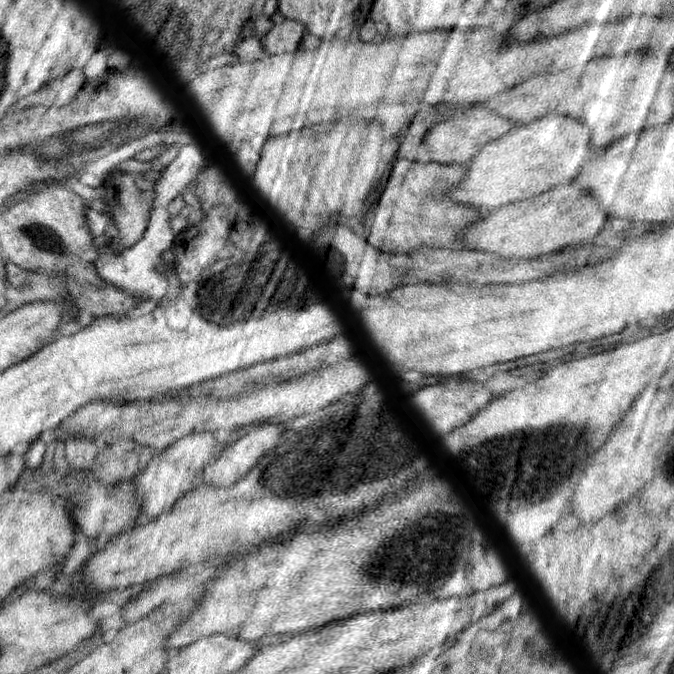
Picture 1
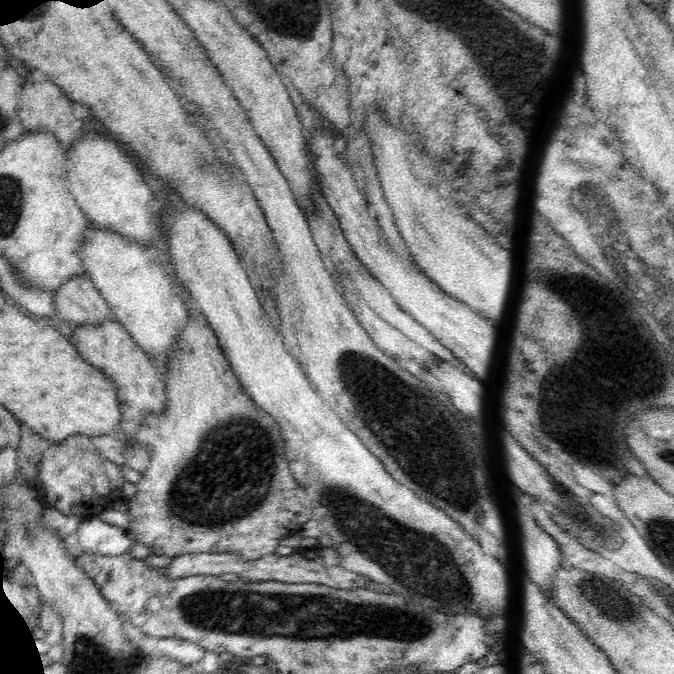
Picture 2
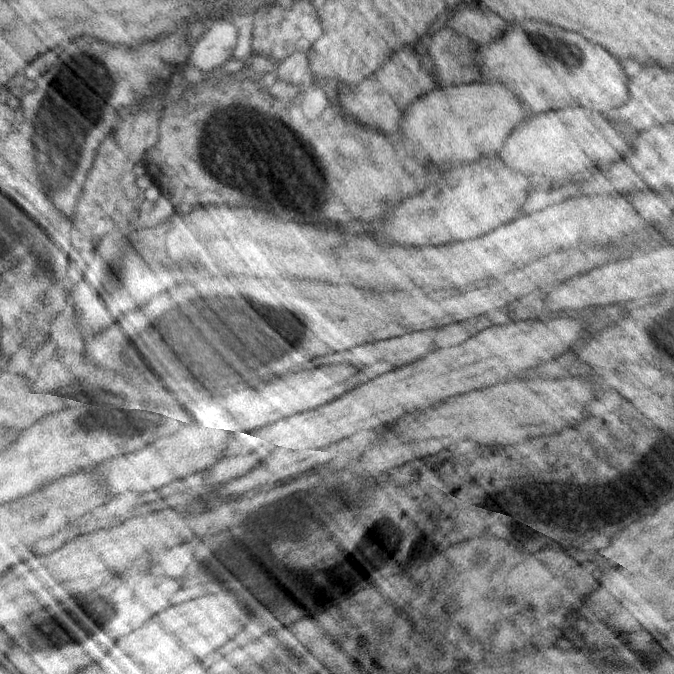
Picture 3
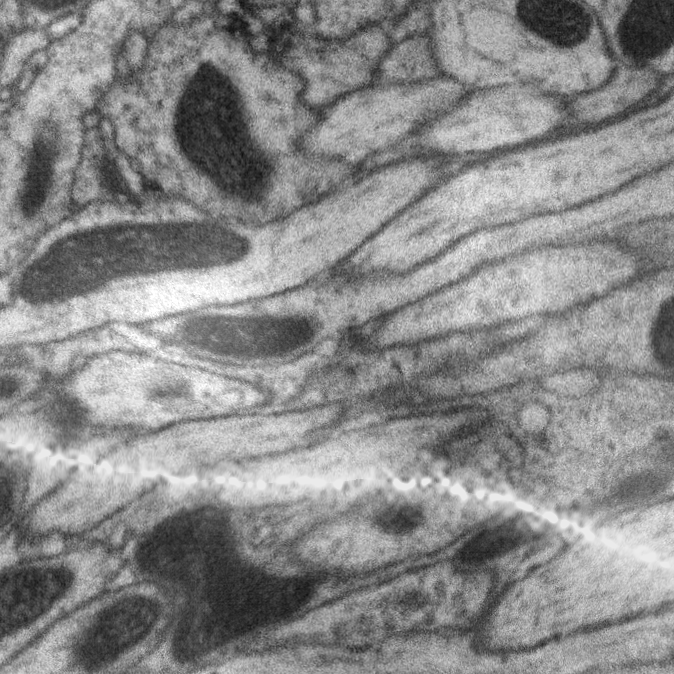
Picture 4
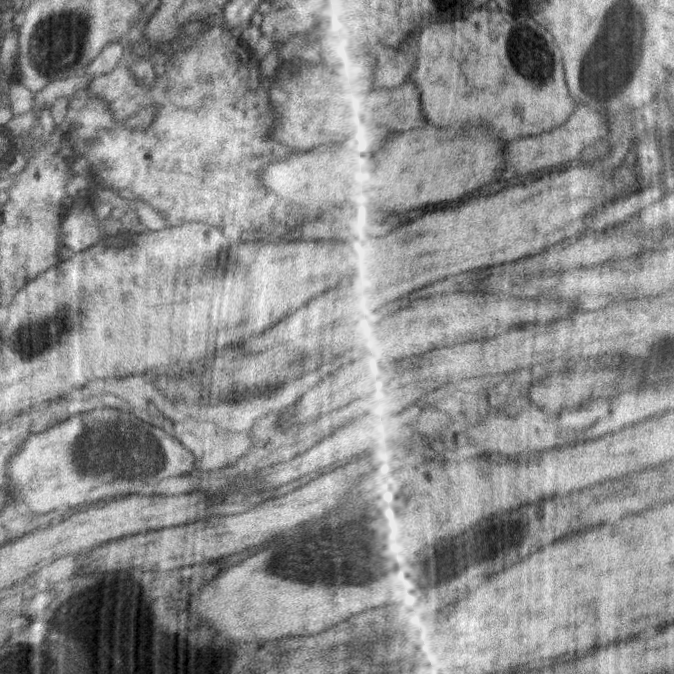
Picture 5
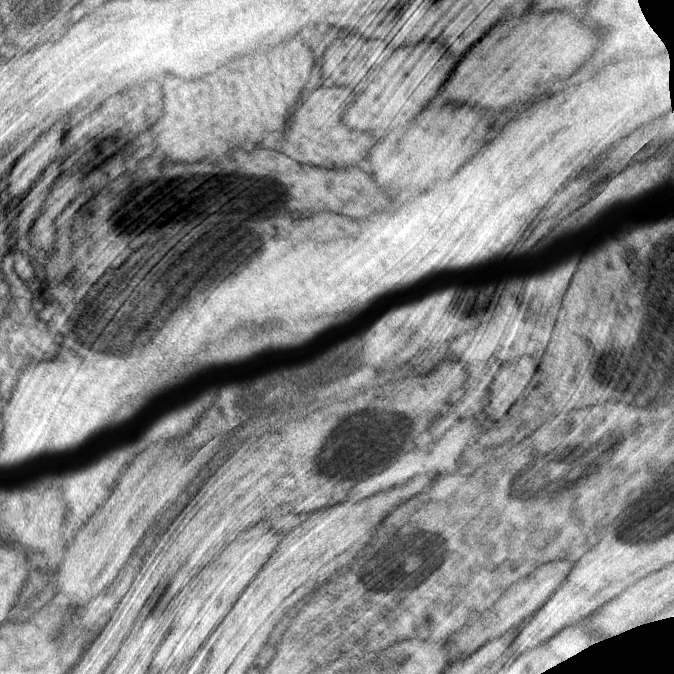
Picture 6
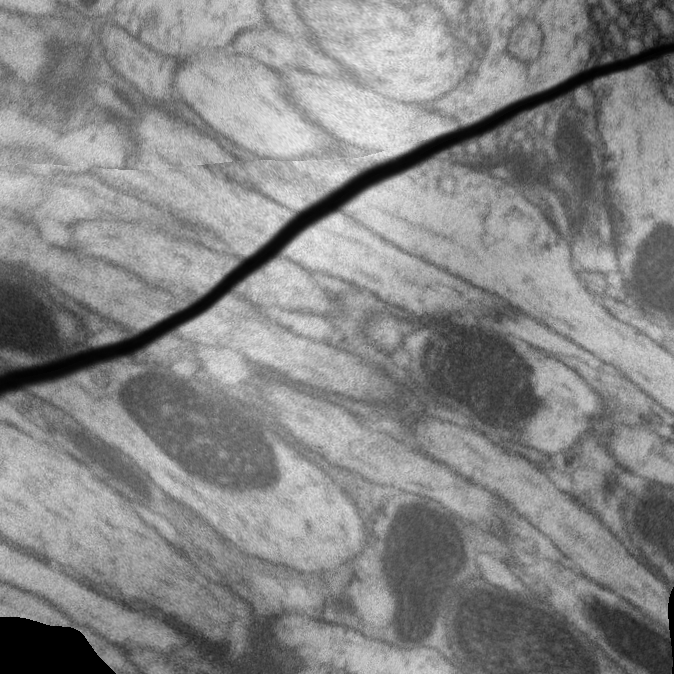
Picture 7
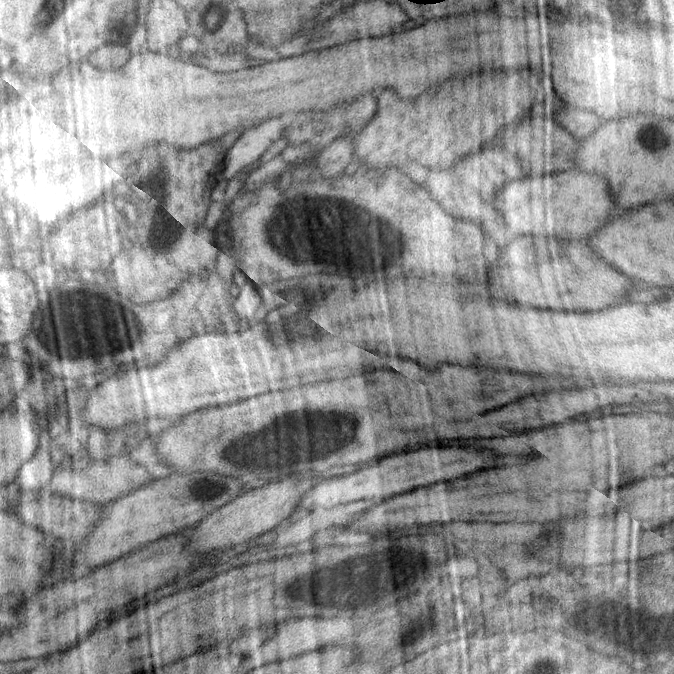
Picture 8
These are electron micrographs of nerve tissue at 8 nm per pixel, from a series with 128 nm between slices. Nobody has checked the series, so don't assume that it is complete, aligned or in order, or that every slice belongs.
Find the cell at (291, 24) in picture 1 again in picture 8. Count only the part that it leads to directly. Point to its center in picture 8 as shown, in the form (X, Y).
(362, 20)

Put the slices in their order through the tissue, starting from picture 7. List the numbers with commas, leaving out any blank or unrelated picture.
7, 5, 4, 2, 3, 8, 6, 1

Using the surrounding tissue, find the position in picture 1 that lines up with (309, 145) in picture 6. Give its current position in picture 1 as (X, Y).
(364, 208)

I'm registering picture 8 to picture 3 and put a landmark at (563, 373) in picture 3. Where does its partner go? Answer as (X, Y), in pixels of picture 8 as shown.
(630, 474)

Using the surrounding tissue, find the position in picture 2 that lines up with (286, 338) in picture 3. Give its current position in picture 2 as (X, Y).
(395, 382)

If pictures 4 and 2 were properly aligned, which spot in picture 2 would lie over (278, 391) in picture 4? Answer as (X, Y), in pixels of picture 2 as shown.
(454, 391)

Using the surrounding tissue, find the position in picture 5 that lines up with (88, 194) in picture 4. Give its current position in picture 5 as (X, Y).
(85, 245)

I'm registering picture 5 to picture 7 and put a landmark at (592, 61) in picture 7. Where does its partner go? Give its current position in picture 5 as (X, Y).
(67, 136)

